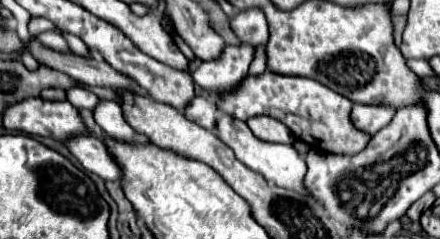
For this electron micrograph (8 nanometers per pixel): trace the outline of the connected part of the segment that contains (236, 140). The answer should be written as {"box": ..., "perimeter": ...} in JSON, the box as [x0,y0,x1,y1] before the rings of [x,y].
{"box":[218,113,310,195],"perimeter":[[[220,113],[218,119],[218,135],[220,139],[234,151],[234,155],[252,171],[258,171],[268,183],[274,183],[278,187],[286,187],[290,191],[306,191],[310,195],[310,191],[304,185],[304,177],[306,177],[306,161],[304,157],[292,147],[292,145],[284,145],[284,143],[268,143],[262,141],[258,137],[254,137],[254,133],[248,129],[248,125],[240,119],[234,119],[226,113]]]}

